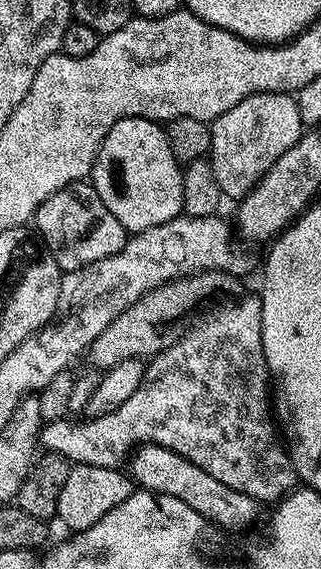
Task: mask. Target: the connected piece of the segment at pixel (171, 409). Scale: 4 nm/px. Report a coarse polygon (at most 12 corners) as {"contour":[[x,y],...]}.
{"contour":[[263,301],[207,311],[120,408],[53,447],[176,451],[260,504],[297,487],[267,400]]}

